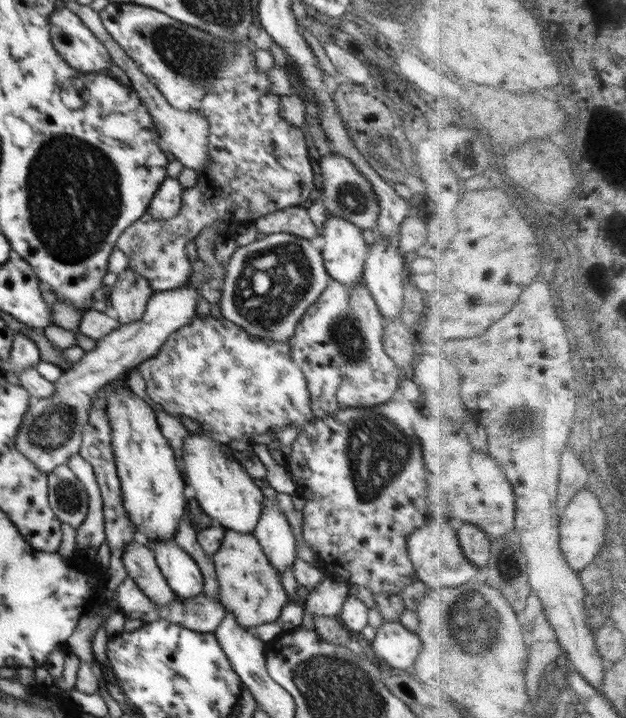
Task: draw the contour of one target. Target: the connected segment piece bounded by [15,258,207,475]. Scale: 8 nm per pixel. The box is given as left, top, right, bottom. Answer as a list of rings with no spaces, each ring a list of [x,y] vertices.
[[[196,258],[195,263],[191,264],[191,273],[184,286],[162,293],[154,292],[153,296],[148,300],[144,317],[141,320],[126,324],[126,326],[121,325],[116,330],[112,330],[107,336],[102,337],[97,341],[94,349],[84,354],[84,358],[80,362],[74,363],[69,370],[61,374],[61,377],[54,383],[55,391],[48,398],[37,399],[32,406],[29,406],[29,409],[25,412],[22,426],[18,430],[15,445],[30,462],[38,467],[38,470],[48,475],[57,466],[66,465],[73,454],[79,454],[84,427],[88,422],[92,401],[98,390],[111,380],[131,372],[144,360],[154,357],[168,337],[180,330],[182,326],[190,324],[190,320],[197,315],[196,304],[198,304],[198,298],[200,298],[200,293],[194,288],[192,282],[198,282],[201,279],[204,281],[204,278],[207,278],[206,273],[205,264],[199,258]]]

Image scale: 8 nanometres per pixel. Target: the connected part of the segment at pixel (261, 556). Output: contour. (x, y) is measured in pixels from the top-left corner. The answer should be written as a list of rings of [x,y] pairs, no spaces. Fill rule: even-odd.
[[[226,530],[224,542],[212,560],[218,574],[222,606],[236,617],[240,626],[252,629],[259,624],[277,622],[282,607],[290,600],[277,570],[270,564],[253,533]]]

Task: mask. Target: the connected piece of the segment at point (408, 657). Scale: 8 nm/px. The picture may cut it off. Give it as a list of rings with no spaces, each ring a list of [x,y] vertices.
[[[410,620],[385,621],[376,629],[371,645],[375,654],[384,658],[392,668],[408,670],[419,655],[422,641]]]

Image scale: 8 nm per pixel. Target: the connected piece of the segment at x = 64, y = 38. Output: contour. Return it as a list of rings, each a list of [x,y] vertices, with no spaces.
[[[59,5],[49,23],[54,48],[72,68],[83,73],[108,72],[112,62],[109,50],[77,14]]]

